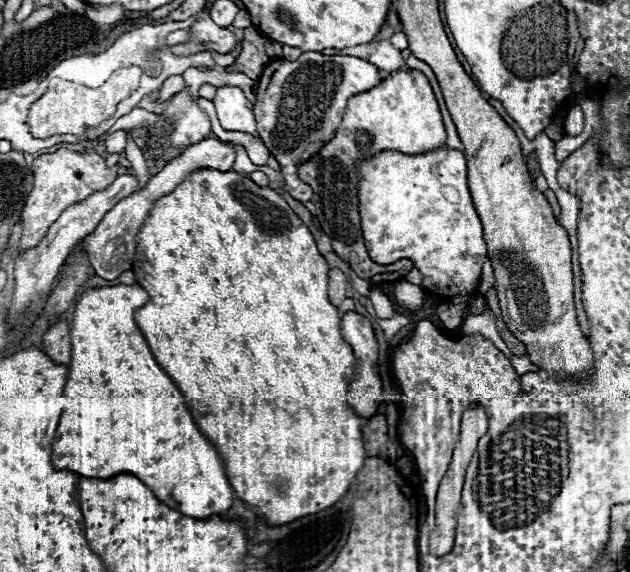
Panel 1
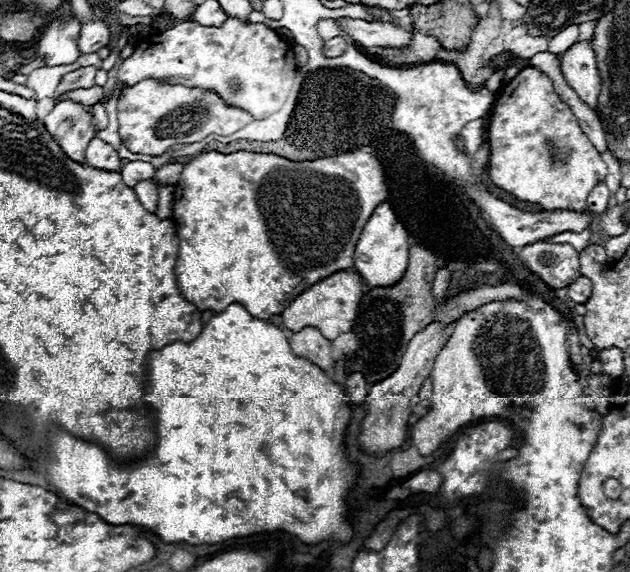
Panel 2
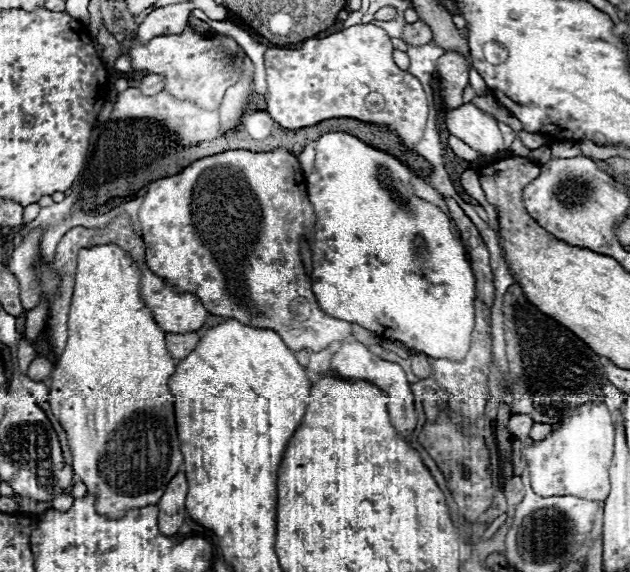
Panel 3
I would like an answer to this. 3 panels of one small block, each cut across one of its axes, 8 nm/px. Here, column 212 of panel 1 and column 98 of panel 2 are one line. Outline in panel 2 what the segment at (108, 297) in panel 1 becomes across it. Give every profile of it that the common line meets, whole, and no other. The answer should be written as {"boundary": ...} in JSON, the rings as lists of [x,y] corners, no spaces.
{"boundary":[[[230,304],[224,312],[216,314],[200,332],[200,336],[190,342],[174,342],[164,346],[162,350],[154,350],[148,356],[148,388],[146,388],[146,400],[150,402],[150,410],[156,422],[156,436],[158,444],[154,454],[148,458],[128,464],[128,466],[118,466],[112,462],[112,458],[96,444],[78,440],[64,430],[56,430],[50,434],[50,450],[48,450],[48,462],[42,462],[38,466],[38,472],[48,478],[70,502],[82,506],[88,512],[98,514],[104,522],[120,526],[120,524],[134,524],[148,528],[154,532],[160,540],[166,544],[218,544],[230,538],[246,538],[254,534],[268,534],[268,532],[286,532],[288,536],[300,540],[302,544],[320,544],[328,540],[336,540],[340,544],[350,542],[352,538],[352,526],[348,522],[348,492],[350,488],[356,486],[358,474],[362,466],[358,462],[352,462],[346,454],[346,444],[344,444],[344,434],[350,424],[350,418],[354,410],[348,406],[348,398],[344,387],[336,384],[326,376],[322,368],[312,364],[306,358],[300,358],[292,352],[288,338],[284,332],[268,324],[260,318],[254,318],[242,304]]]}

